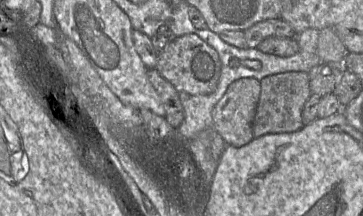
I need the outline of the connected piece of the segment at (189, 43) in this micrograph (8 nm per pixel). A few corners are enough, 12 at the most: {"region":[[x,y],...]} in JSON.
{"region":[[195,34],[172,39],[155,69],[179,93],[218,84],[217,52]]}

